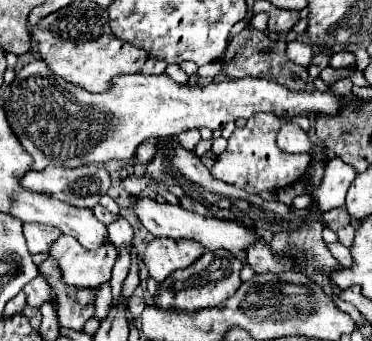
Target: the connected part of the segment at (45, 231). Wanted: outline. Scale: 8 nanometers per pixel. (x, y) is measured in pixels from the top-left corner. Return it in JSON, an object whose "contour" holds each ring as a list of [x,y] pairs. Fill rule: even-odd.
{"contour":[[[24,223],[24,237],[28,243],[28,251],[34,253],[46,253],[50,245],[60,237],[62,233],[56,227],[40,225],[40,223]]]}

